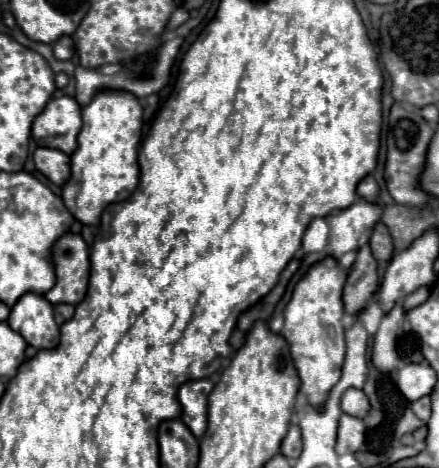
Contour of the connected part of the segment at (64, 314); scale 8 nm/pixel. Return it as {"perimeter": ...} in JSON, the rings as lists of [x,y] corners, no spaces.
{"perimeter":[[[66,303],[54,305],[54,317],[56,317],[56,323],[58,323],[58,325],[70,321],[72,315],[74,315],[74,307],[72,307],[72,305],[66,305]]]}

